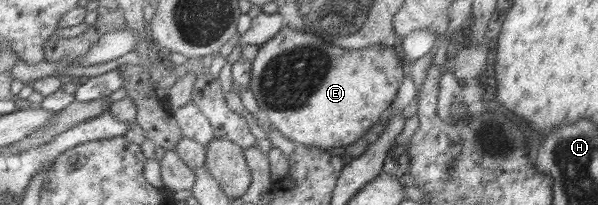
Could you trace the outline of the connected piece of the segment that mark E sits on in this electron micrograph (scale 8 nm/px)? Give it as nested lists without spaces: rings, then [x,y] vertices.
[[[286,25],[276,36],[260,46],[252,63],[250,89],[261,113],[271,126],[283,136],[306,147],[329,149],[351,144],[378,123],[385,109],[390,109],[398,96],[398,89],[407,74],[407,66],[397,46],[371,46],[350,50],[329,45],[313,34],[294,30]]]

